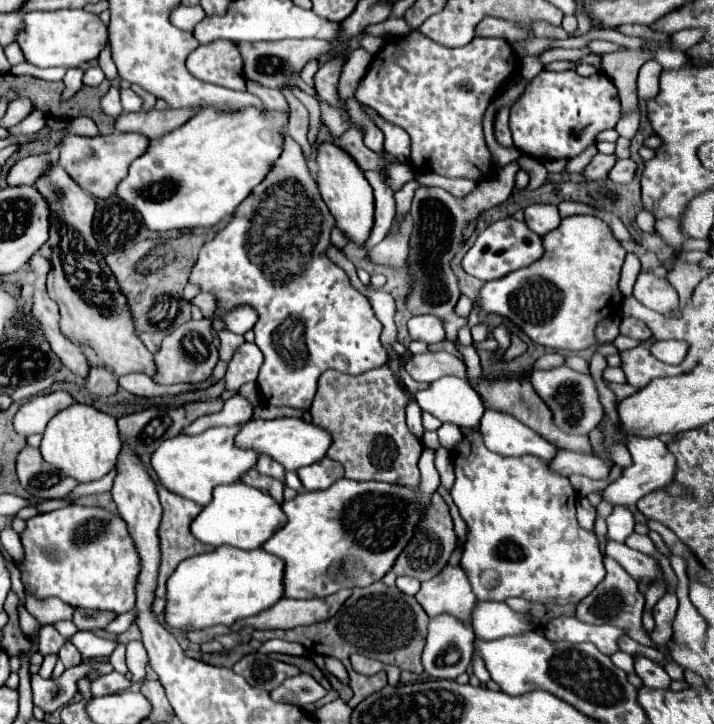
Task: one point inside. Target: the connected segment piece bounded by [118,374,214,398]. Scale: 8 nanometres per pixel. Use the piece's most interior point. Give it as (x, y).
(140, 384)

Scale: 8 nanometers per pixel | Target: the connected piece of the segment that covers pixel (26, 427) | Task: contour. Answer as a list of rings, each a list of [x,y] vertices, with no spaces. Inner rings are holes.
[[[50,392],[44,396],[34,396],[28,402],[24,402],[14,416],[14,428],[22,436],[30,434],[42,434],[48,420],[68,408],[74,402],[74,398],[68,392]]]

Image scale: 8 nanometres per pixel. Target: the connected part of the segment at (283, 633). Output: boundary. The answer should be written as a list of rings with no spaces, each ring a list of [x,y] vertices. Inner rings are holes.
[[[374,582],[366,588],[354,588],[352,596],[342,604],[338,614],[326,622],[316,622],[310,626],[298,626],[290,630],[254,630],[252,636],[260,642],[266,642],[270,638],[298,642],[308,652],[338,658],[346,666],[350,674],[350,686],[354,690],[354,698],[348,702],[348,706],[356,708],[362,700],[366,700],[374,692],[380,692],[386,686],[386,672],[362,676],[352,670],[350,654],[364,654],[384,664],[396,664],[400,670],[422,674],[424,666],[420,662],[420,656],[426,644],[426,626],[428,614],[422,610],[414,596],[406,596],[398,592],[398,588],[390,588],[384,582]]]

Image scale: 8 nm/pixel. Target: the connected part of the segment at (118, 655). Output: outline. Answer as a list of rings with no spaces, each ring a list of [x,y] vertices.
[[[118,644],[118,648],[112,652],[112,666],[116,672],[126,674],[126,662],[124,662],[124,644]]]

